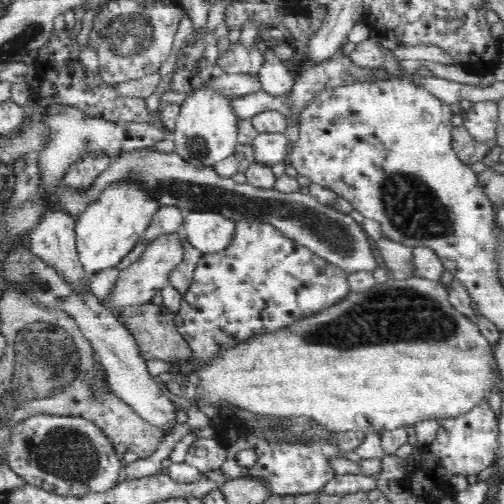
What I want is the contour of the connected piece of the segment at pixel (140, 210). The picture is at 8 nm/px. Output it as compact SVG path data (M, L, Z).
M120 181L108 186L98 200L90 204L75 220L77 253L84 270L89 275L96 275L107 268L118 266L142 239L142 234L158 207L158 201L132 181Z

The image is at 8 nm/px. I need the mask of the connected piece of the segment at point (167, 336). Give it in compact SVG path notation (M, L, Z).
M151 301L144 302L144 304L134 304L127 306L121 314L119 320L127 330L132 334L136 340L142 357L146 361L159 359L169 362L186 361L190 358L192 350L182 334L178 332L178 326L175 323L175 314L166 305L157 306Z

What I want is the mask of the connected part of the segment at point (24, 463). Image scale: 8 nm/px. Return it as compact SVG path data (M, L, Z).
M34 414L27 419L28 432L12 432L12 448L4 454L6 463L26 483L62 496L106 492L119 483L124 463L116 455L111 439L92 421L80 416L52 414Z

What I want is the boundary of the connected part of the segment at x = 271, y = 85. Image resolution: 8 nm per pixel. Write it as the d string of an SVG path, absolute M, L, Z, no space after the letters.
M272 44L265 50L263 58L265 61L261 71L257 74L261 82L261 89L274 97L285 99L295 85L295 80L288 71L289 65L275 53Z

